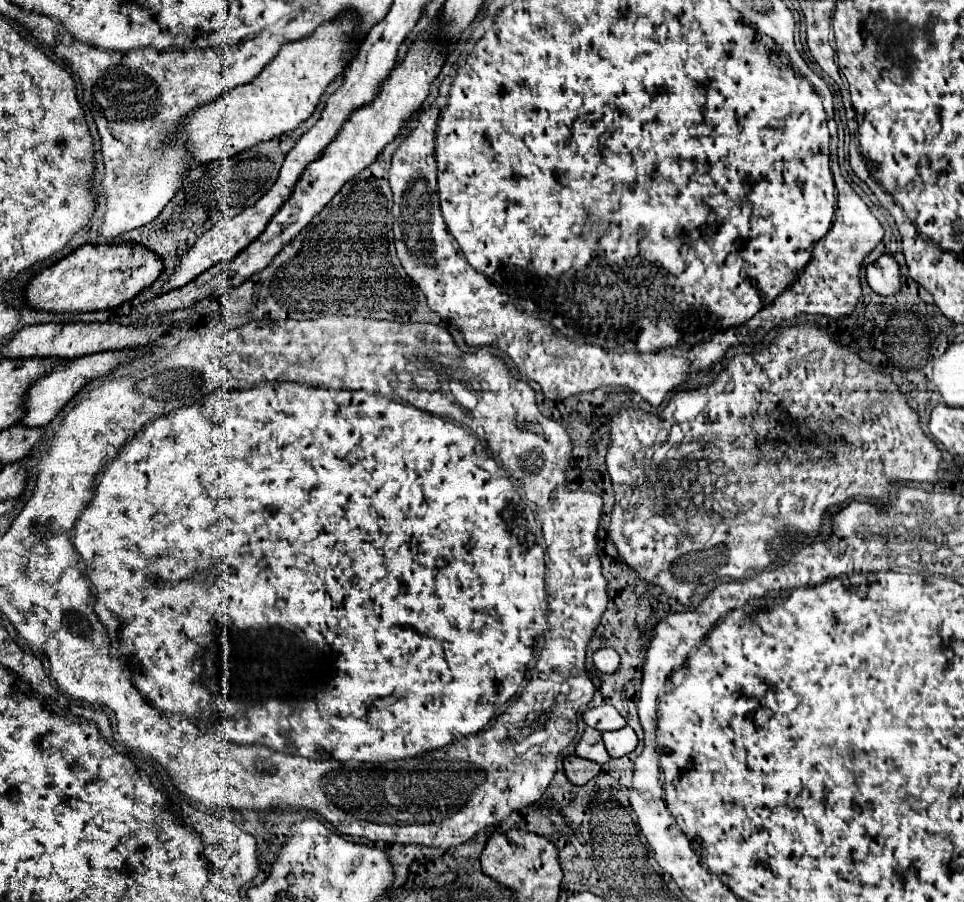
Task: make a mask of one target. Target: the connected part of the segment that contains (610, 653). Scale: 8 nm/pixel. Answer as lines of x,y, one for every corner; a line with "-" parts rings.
609,646
607,648
599,648
593,654
593,662
595,662
595,668
601,670
603,674
613,674
619,668
619,654

